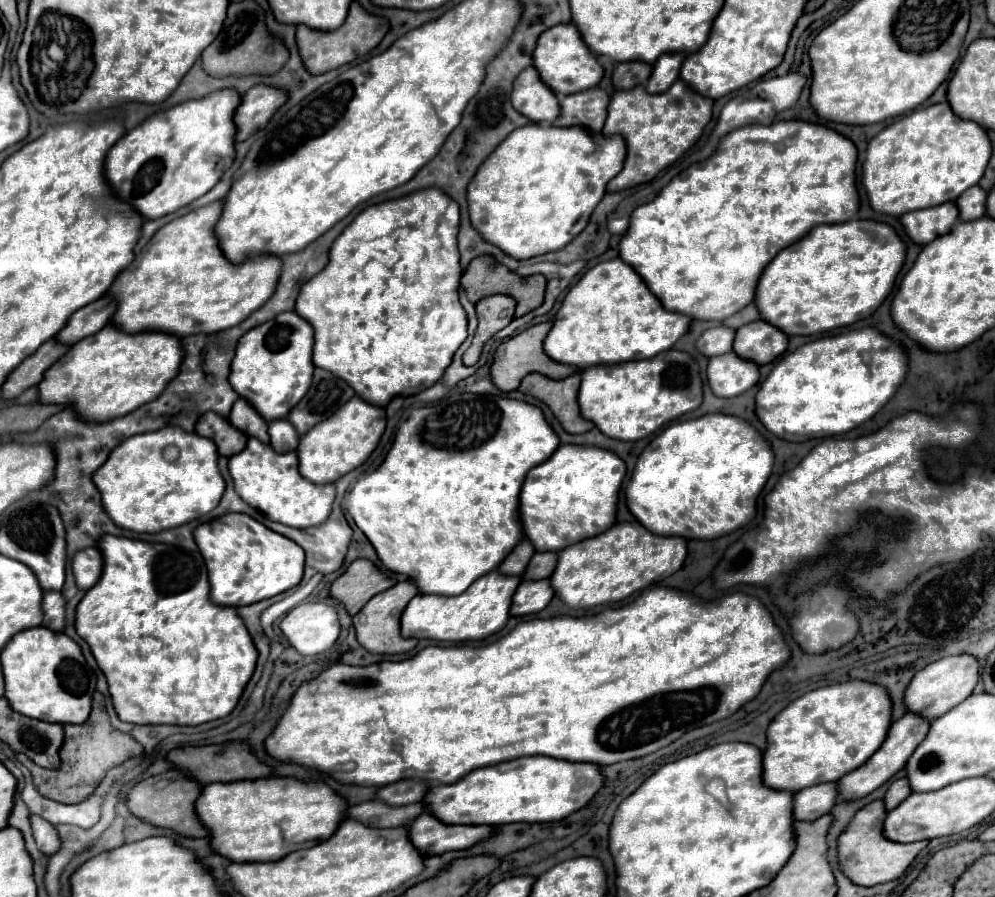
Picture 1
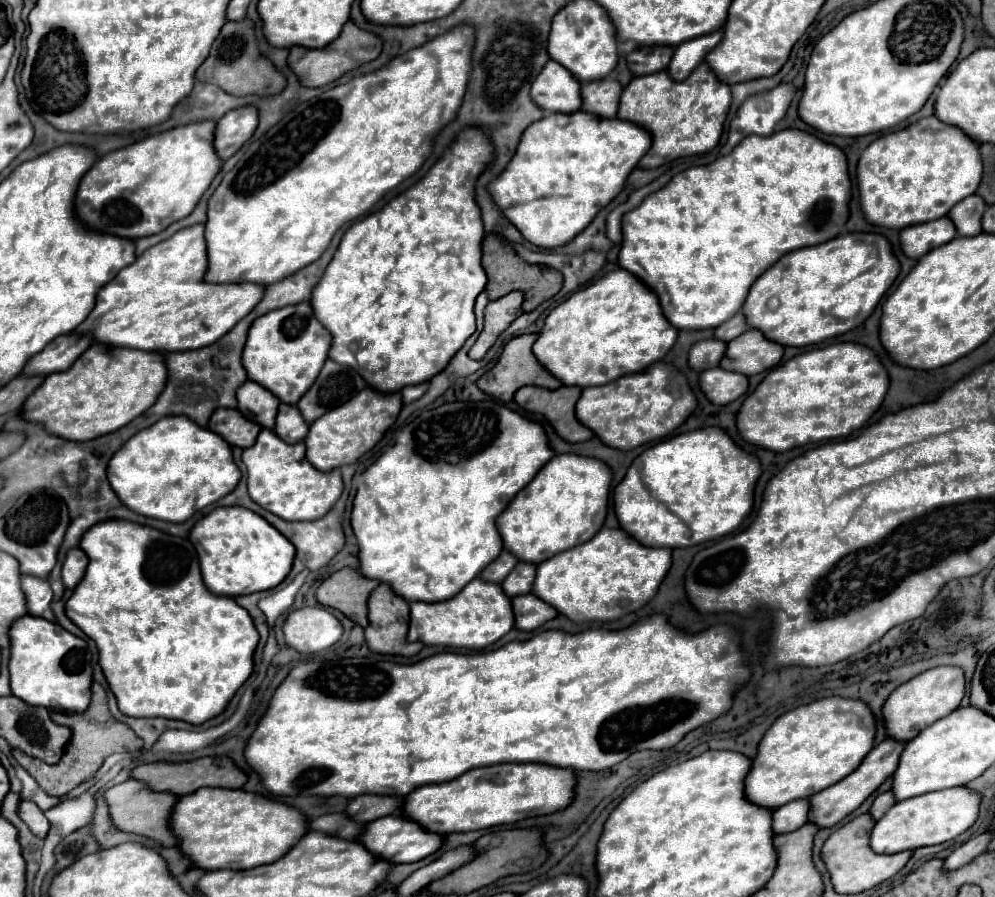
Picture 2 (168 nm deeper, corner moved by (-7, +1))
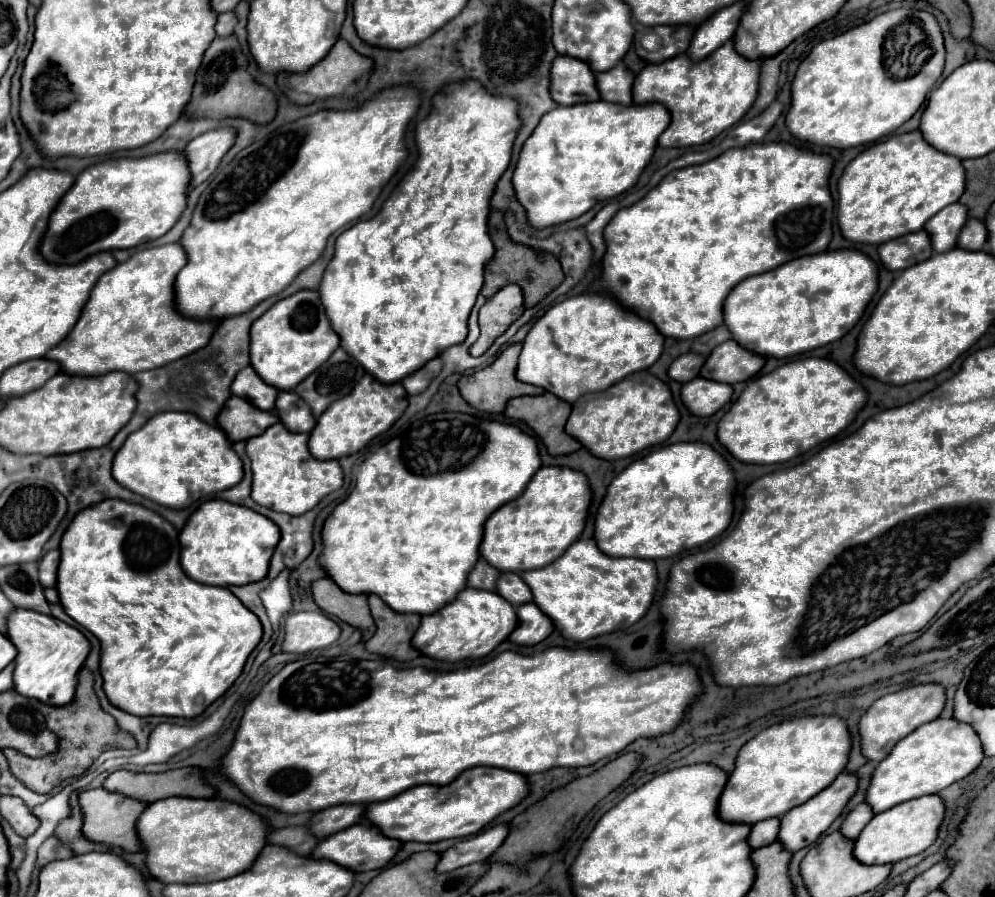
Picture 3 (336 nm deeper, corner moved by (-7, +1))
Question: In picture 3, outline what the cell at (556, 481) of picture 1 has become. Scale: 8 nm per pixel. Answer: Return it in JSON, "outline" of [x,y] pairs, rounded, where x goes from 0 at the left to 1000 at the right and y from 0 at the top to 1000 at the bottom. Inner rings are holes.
{"outline":[[[568,520],[542,522],[528,548],[495,571],[487,582],[483,620],[497,633],[512,638],[530,638],[554,629],[584,598],[594,555],[594,540],[586,526]]]}

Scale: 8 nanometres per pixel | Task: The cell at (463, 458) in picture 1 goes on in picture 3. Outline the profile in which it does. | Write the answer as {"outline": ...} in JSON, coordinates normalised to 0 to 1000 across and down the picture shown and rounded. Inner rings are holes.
{"outline":[[[465,459],[427,464],[361,520],[355,548],[335,569],[325,586],[327,611],[323,629],[347,660],[379,662],[399,682],[439,682],[467,656],[469,642],[481,622],[487,580],[499,566],[524,553],[542,520],[544,511],[538,488],[516,473],[485,468]]]}

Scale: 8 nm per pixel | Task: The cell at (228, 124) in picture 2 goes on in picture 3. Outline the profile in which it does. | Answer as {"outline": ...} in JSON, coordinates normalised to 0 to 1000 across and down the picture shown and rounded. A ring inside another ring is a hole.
{"outline":[[[222,140],[216,145],[210,145],[198,154],[194,154],[188,165],[184,167],[190,178],[192,190],[192,210],[206,203],[220,185],[222,176],[232,167],[236,161],[238,145],[232,140]]]}

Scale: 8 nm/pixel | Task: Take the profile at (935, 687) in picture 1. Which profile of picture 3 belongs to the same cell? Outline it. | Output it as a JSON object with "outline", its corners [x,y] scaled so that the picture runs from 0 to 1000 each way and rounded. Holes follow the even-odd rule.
{"outline":[[[942,760],[914,765],[910,769],[904,769],[904,771],[883,778],[881,783],[877,783],[877,787],[867,796],[867,800],[863,805],[867,841],[877,849],[889,847],[889,843],[897,836],[897,832],[906,823],[910,823],[912,818],[922,814],[926,807],[932,807],[932,805],[944,800],[950,789],[950,783],[952,783],[950,767]]]}

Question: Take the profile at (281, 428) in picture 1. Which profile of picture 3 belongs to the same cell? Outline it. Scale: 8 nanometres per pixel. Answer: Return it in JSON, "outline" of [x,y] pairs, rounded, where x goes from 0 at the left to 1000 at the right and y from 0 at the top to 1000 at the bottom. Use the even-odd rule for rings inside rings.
{"outline":[[[280,437],[276,457],[280,459],[284,475],[292,482],[313,482],[313,477],[317,475],[313,457],[309,455],[309,450],[305,450],[305,446],[301,446],[301,441],[296,441],[296,437]]]}

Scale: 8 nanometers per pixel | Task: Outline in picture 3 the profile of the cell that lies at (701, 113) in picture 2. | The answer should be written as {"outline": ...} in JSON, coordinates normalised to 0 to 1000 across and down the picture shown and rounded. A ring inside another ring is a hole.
{"outline":[[[733,45],[703,69],[694,69],[690,60],[682,60],[674,67],[668,67],[666,71],[650,71],[636,91],[636,116],[662,114],[672,123],[674,138],[662,152],[662,158],[660,158],[662,165],[696,165],[696,163],[705,163],[717,156],[721,149],[737,140],[753,123],[761,105],[761,89],[763,89],[763,69],[745,65],[737,56],[737,47]]]}

